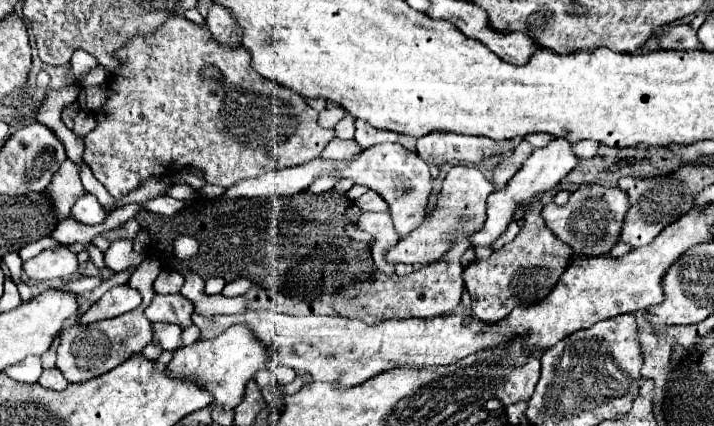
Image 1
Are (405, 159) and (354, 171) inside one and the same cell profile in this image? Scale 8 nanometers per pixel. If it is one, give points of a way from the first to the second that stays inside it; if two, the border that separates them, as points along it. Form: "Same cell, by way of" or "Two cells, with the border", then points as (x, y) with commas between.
Same cell, by way of (371, 172)

